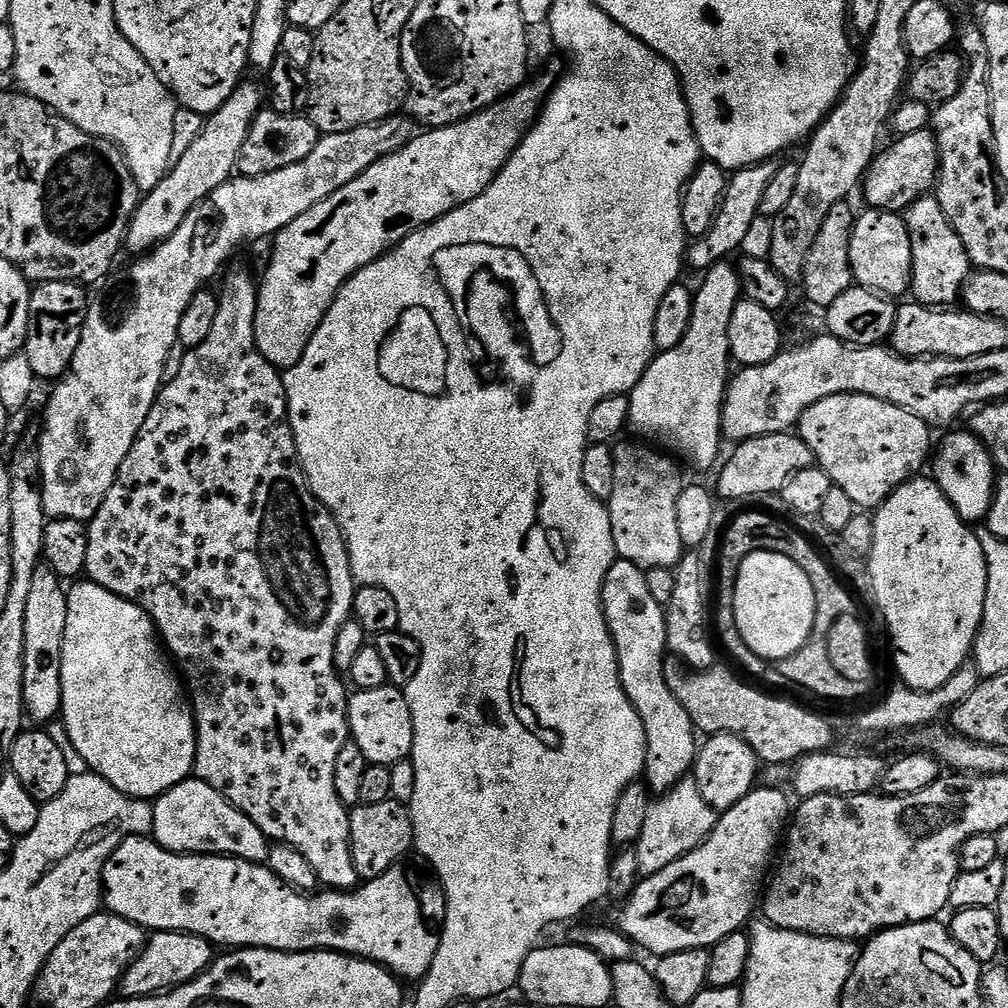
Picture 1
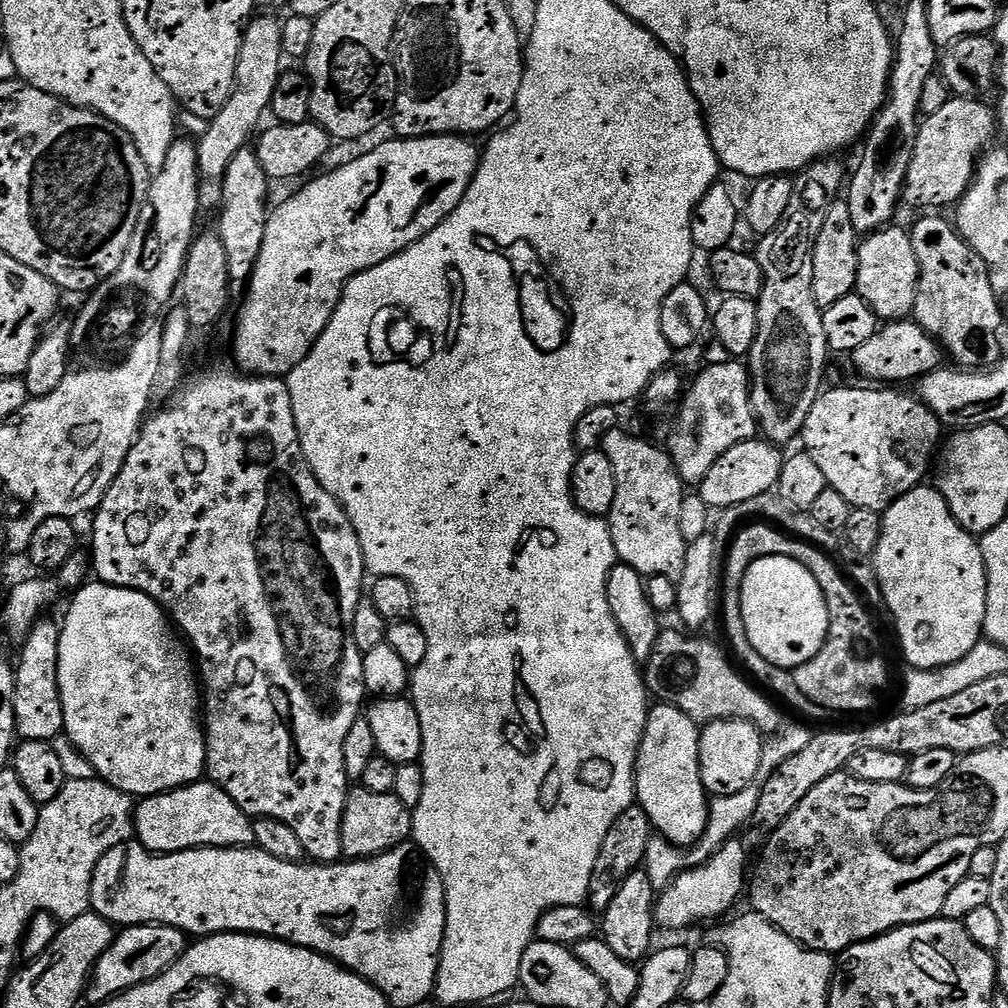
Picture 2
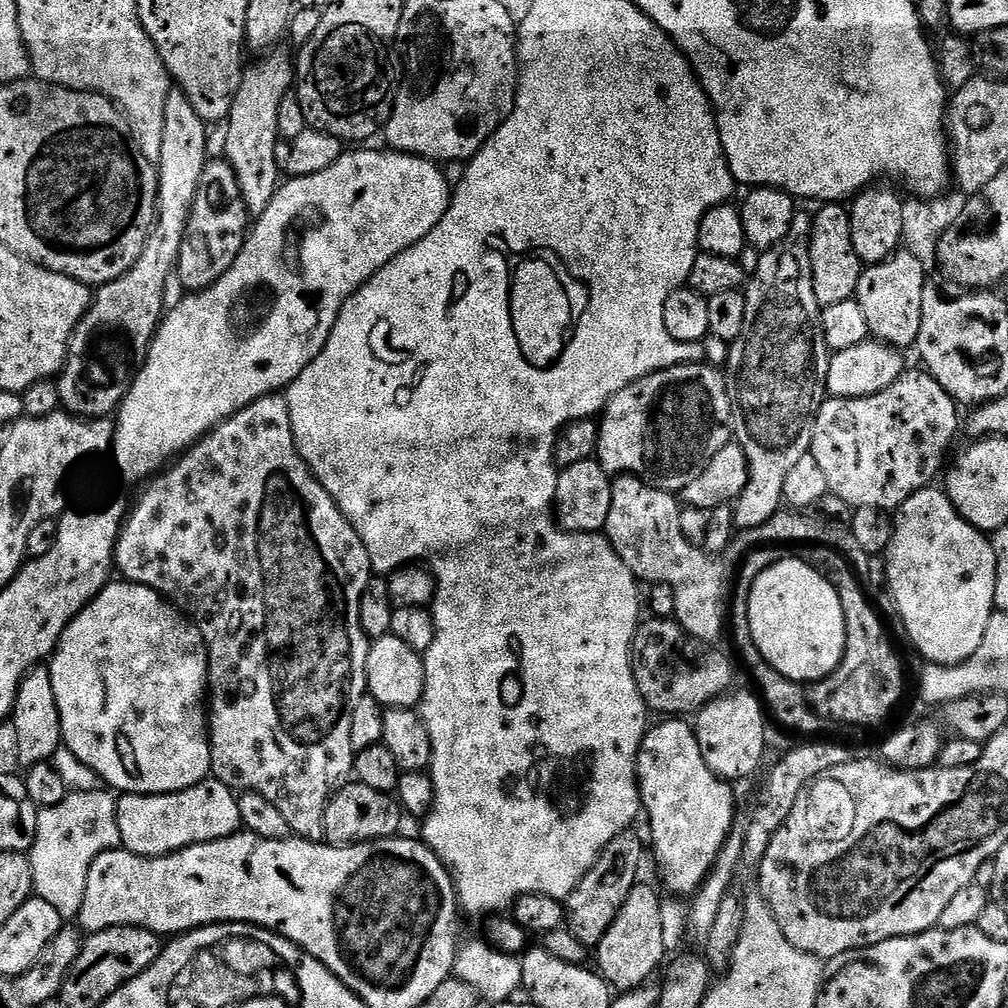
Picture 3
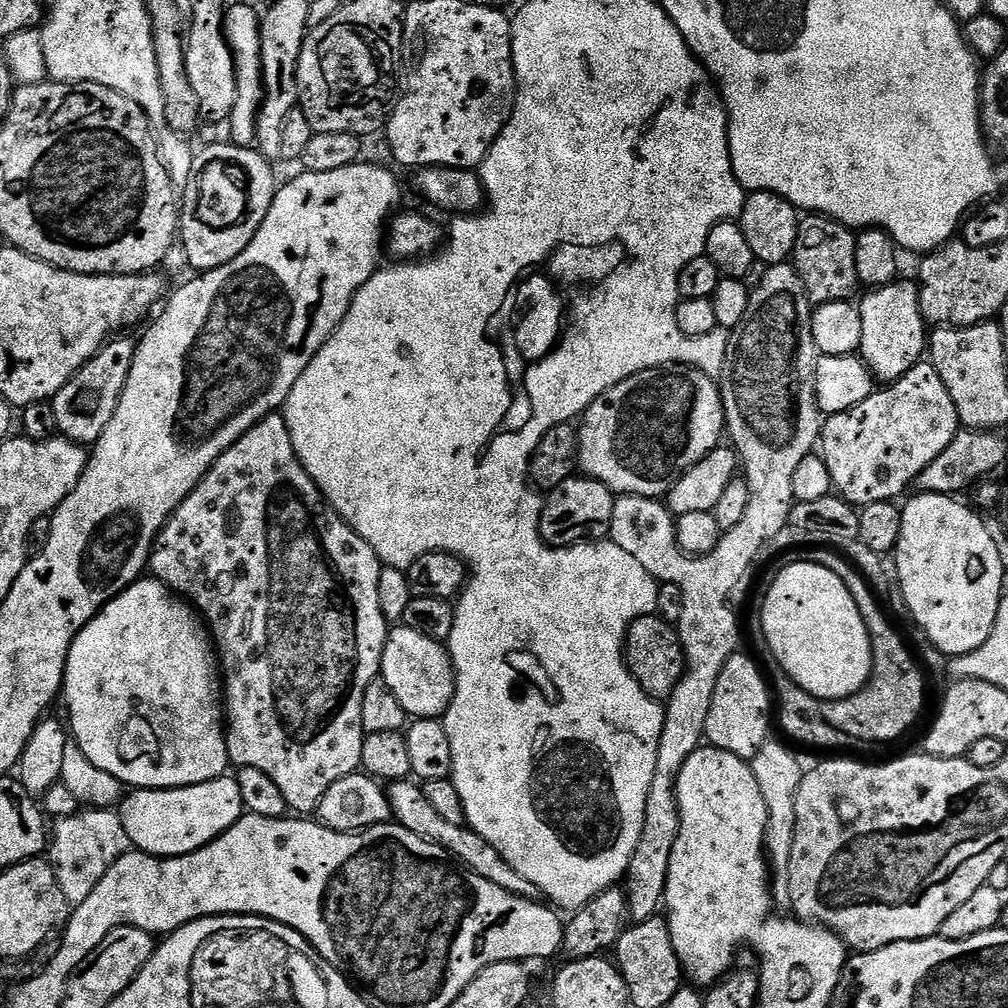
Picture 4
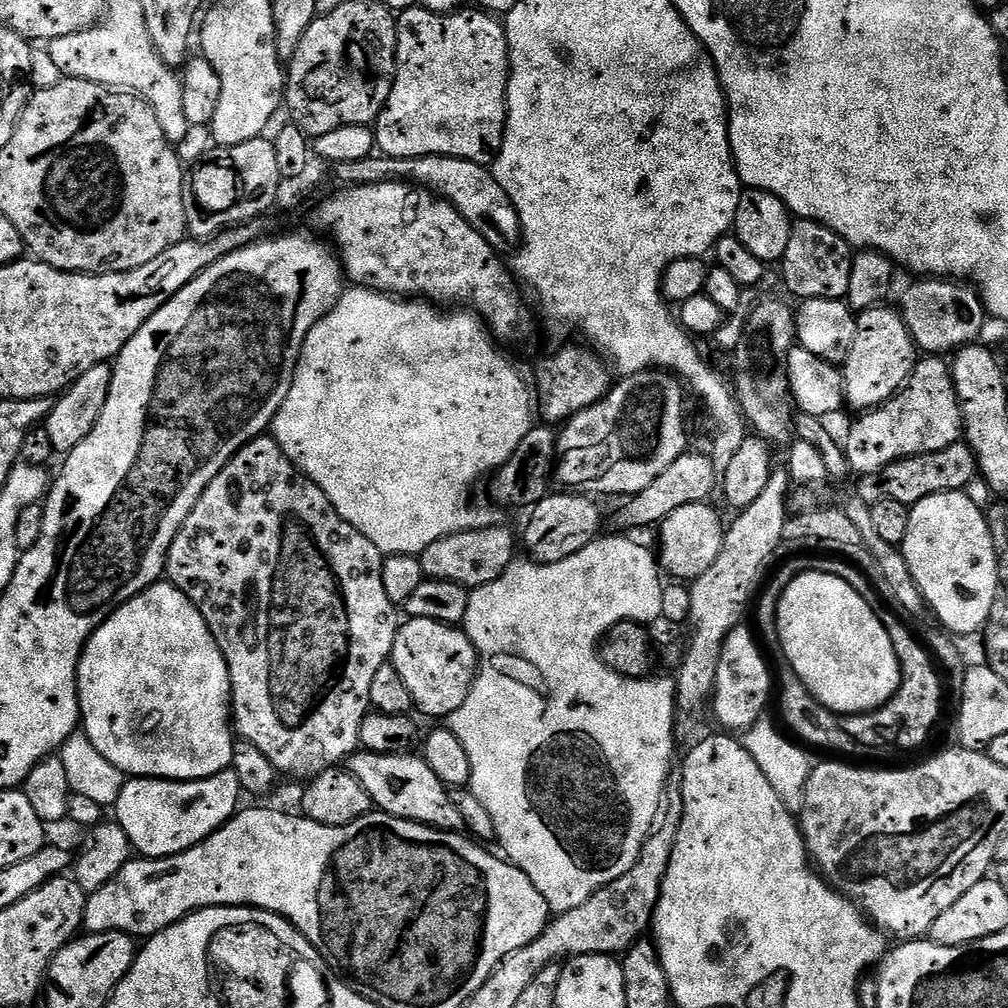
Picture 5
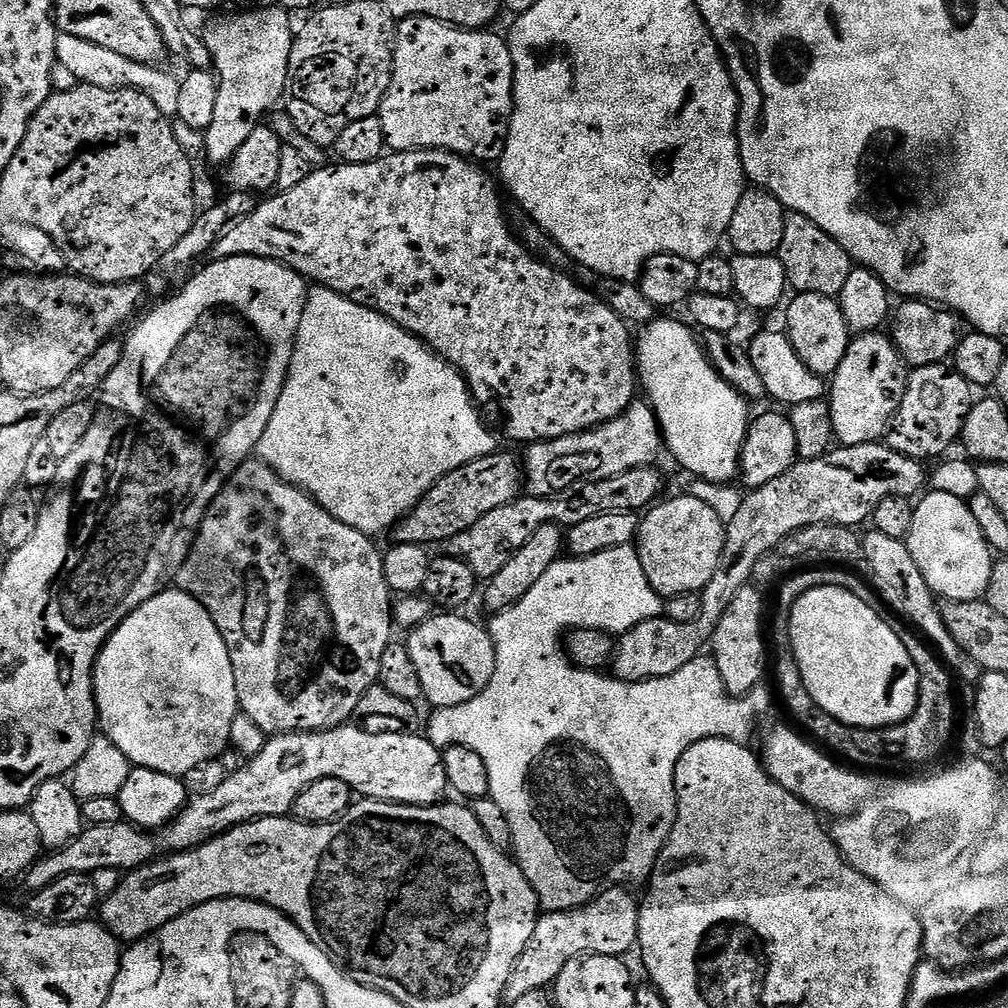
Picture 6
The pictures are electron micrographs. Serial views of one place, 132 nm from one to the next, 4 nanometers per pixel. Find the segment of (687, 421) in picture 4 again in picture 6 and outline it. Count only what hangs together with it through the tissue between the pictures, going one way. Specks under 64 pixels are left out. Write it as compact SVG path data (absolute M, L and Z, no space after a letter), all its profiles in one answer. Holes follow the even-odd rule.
M634 402L618 418L597 424L588 432L575 432L527 445L522 455L522 480L531 495L556 496L578 484L614 478L614 474L626 474L626 470L647 468L655 461L652 459L659 454L660 448L662 452L660 424L652 405Z

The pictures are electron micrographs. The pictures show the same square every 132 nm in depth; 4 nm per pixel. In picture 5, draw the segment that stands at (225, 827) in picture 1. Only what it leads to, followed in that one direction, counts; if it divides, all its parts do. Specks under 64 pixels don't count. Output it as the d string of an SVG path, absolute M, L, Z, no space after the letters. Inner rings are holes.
M225 770L205 780L132 778L122 786L114 806L115 823L126 830L133 849L149 860L182 854L212 836L241 807L238 774Z

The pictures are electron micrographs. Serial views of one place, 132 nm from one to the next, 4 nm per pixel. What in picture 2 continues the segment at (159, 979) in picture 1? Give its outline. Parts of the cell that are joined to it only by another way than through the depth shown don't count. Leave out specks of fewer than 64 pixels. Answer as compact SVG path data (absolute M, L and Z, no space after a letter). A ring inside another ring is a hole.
M134 924L115 933L112 945L98 958L86 989L87 1003L103 1006L108 1000L129 992L139 984L150 982L178 962L190 943L189 937L178 928L165 924Z

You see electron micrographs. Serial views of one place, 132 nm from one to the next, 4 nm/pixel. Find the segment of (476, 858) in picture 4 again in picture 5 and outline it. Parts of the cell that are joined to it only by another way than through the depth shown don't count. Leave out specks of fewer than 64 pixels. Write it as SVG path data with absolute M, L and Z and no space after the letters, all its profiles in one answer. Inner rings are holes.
M357 750L346 761L347 771L370 794L373 805L379 811L394 818L413 820L419 824L428 824L439 832L460 832L464 828L462 814L454 806L452 793L440 781L438 774L426 766L423 755L412 756L408 752L366 752Z

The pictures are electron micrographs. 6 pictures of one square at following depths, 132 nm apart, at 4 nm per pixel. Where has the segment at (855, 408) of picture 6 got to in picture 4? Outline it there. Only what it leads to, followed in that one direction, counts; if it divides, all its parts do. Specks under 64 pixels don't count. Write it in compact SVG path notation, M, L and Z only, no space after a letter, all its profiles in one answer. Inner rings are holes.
M900 278L863 294L864 301L859 301L858 304L862 318L862 342L858 355L877 381L895 382L905 376L913 366L921 363L926 352L926 321L920 313L917 285L907 284Z

